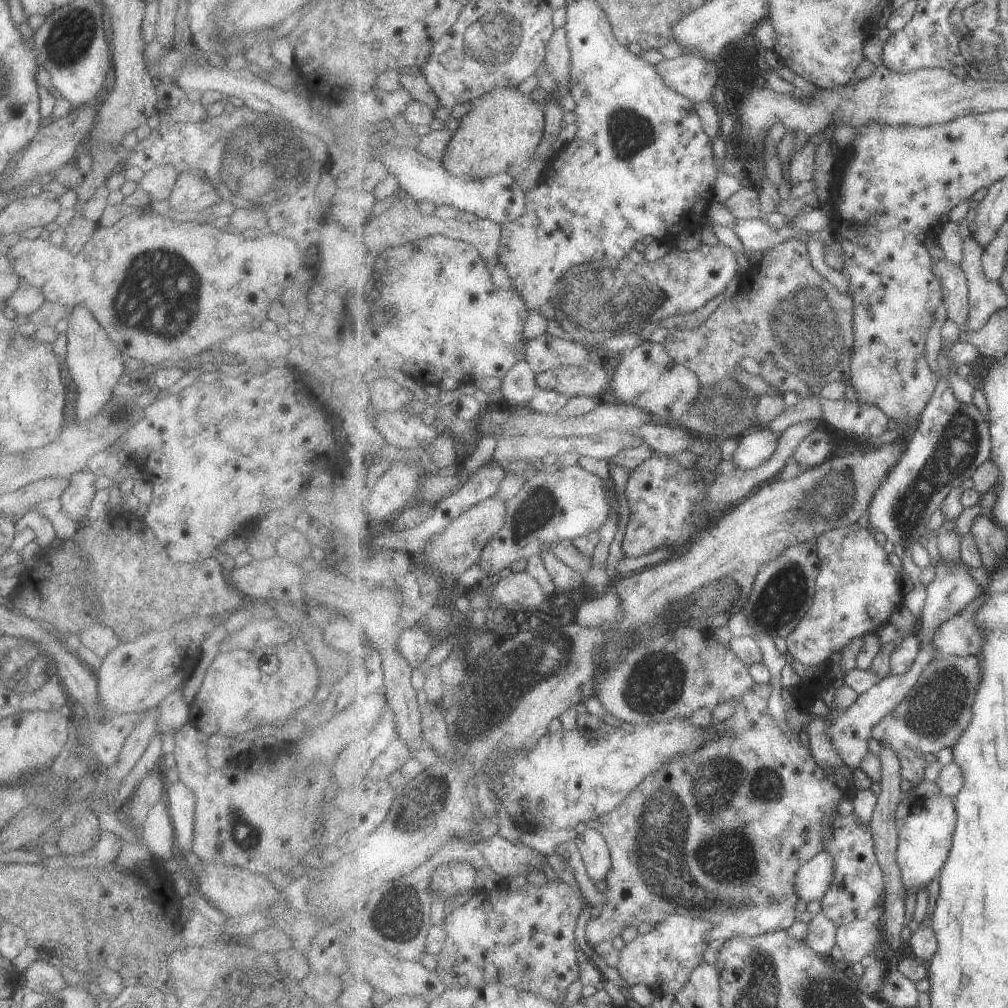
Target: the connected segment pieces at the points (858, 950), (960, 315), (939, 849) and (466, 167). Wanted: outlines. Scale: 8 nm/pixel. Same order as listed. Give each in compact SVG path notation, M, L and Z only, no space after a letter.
M859 919L839 927L837 945L845 953L849 966L861 963L866 956L875 955L882 926L868 919Z
M938 258L935 268L937 274L945 284L945 304L949 318L960 327L966 327L971 318L971 289L968 276L962 266L954 264L947 258L942 261Z
M938 795L928 800L921 801L914 811L899 820L900 828L898 863L902 872L903 884L907 890L913 888L919 890L928 889L928 886L941 877L947 866L955 833L957 832L958 812L956 799L945 795Z
M500 86L497 90L487 93L474 101L474 108L464 117L461 127L455 132L444 154L445 168L454 175L465 175L474 179L485 180L500 174L520 175L530 167L537 156L538 148L545 140L547 132L546 104L536 101L532 94L524 94L517 88Z

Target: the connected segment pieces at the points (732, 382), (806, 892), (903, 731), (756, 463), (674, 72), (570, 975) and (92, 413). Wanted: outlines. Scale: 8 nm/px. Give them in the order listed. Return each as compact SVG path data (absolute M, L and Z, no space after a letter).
M790 238L769 249L763 261L742 276L739 294L722 303L705 324L688 330L673 321L669 323L670 330L662 344L675 362L700 376L706 391L715 386L743 397L745 387L737 382L736 372L742 370L742 361L748 358L760 363L775 360L778 368L797 375L810 386L816 382L851 380L858 343L856 318L857 302L852 294L842 294L838 286L814 268L812 254L804 240Z
M823 851L805 863L796 876L797 894L804 901L824 899L831 888L837 861L831 853Z
M976 655L935 659L906 700L874 730L874 738L881 744L891 745L898 753L910 748L926 755L937 755L944 748L956 747L974 717L973 709L981 684L980 664L981 658Z
M769 428L749 431L738 440L733 464L742 471L758 469L772 459L778 450L783 434Z
M692 53L673 60L664 59L656 66L669 88L696 104L714 101L718 68L700 54Z
M505 881L489 889L479 890L463 906L457 907L445 918L446 944L438 954L437 971L449 989L486 987L501 983L527 991L545 1000L563 1004L572 982L581 979L581 964L578 962L578 938L576 926L584 907L592 906L585 900L581 885L569 886L566 882L549 881L547 886L528 884L522 890L511 892Z
M75 307L69 317L68 352L63 360L63 366L70 370L76 388L78 388L78 422L86 422L96 417L102 408L114 398L113 389L119 382L119 378L125 371L124 356L111 342L103 330L91 316L91 313L83 307Z

